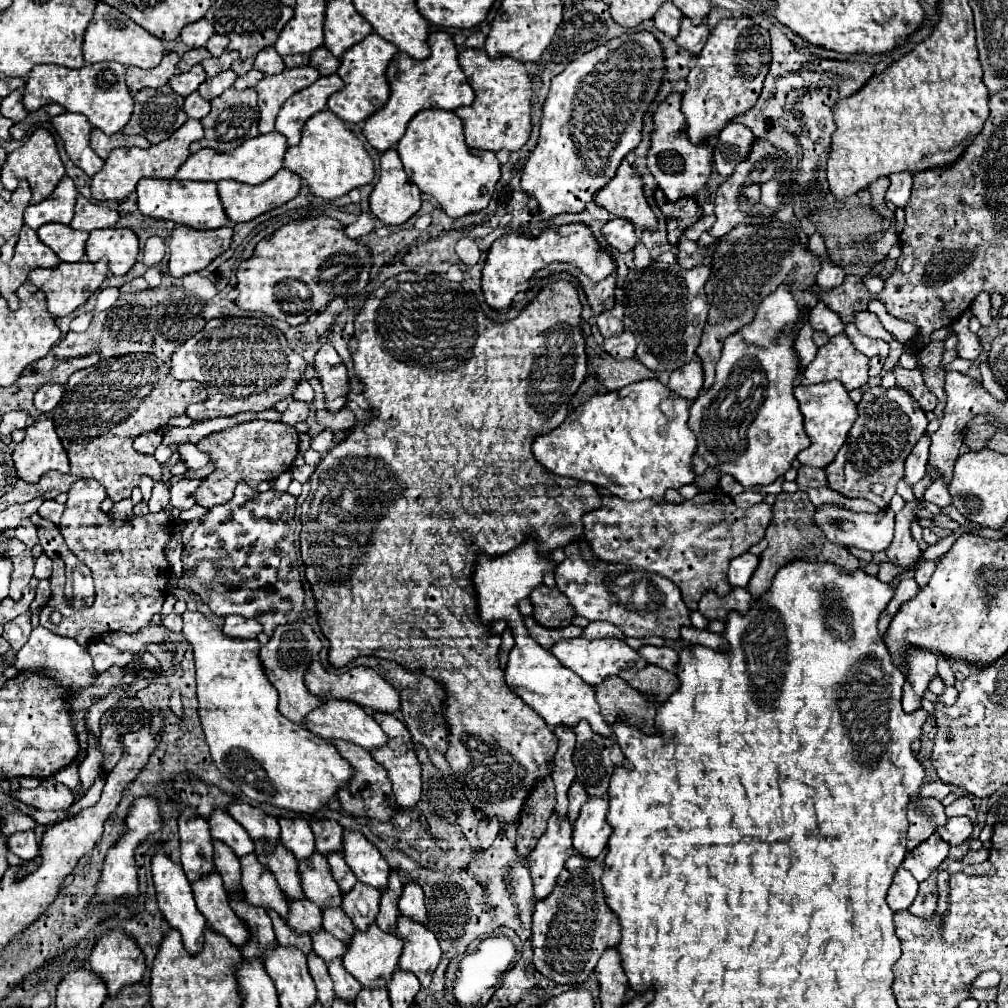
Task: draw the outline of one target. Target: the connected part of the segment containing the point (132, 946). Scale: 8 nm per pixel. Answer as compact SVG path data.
M108 929L98 939L88 965L104 979L110 997L124 985L138 983L146 971L146 959L138 943L122 929Z

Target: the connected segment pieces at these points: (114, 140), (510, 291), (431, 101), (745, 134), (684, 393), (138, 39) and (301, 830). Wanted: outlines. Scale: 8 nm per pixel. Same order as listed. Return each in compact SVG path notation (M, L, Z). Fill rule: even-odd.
M92 129L90 145L102 159L106 159L112 149L118 149L118 147L142 147L142 149L146 149L146 147L150 147L150 141L146 137L138 137L138 135L128 137L122 131L116 135L106 135L100 129Z
M582 223L560 225L558 229L548 227L542 231L538 239L530 239L518 233L506 233L500 239L496 239L488 251L488 259L482 271L482 293L492 309L506 313L514 305L516 293L530 291L540 279L546 279L554 273L570 273L580 281L592 311L604 313L614 307L616 285L606 283L614 269L616 267L610 253L600 247L590 227Z
M434 31L428 37L428 45L430 45L432 53L424 61L418 61L418 59L410 57L408 53L400 51L394 55L394 59L388 65L386 77L390 83L390 99L378 113L374 113L372 117L366 119L366 125L362 129L368 143L378 151L388 151L392 145L396 145L402 139L408 121L416 113L420 113L424 109L432 109L432 107L442 107L446 111L454 111L454 109L470 105L474 101L474 91L472 91L464 71L458 65L458 49L454 45L452 35L448 35L444 31Z
M728 123L722 133L718 135L716 147L714 147L714 163L716 163L716 171L724 177L734 173L734 167L742 161L746 161L752 143L754 143L754 135L748 127L738 125L738 123Z
M696 357L690 365L672 371L668 379L668 389L674 391L678 397L694 401L702 391L702 363Z
M98 3L94 11L94 19L90 21L90 27L84 35L84 61L86 63L98 63L98 61L118 61L128 67L140 67L140 69L154 69L160 65L164 57L164 45L158 37L136 25L130 17L122 15L120 11L112 9L106 3Z
M280 817L280 841L286 849L290 849L298 861L304 861L312 855L314 851L314 835L310 831L308 821L304 821L302 817L296 819L286 819Z

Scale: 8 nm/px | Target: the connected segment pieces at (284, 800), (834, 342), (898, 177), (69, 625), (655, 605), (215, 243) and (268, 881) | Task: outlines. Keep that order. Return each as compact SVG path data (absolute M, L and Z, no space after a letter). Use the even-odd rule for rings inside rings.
M186 611L184 629L188 643L194 649L196 659L196 697L198 697L198 717L210 745L210 755L216 767L252 801L270 803L282 809L298 813L314 813L336 797L338 787L346 785L350 779L350 765L338 755L332 743L316 737L300 723L292 723L278 711L278 693L268 681L264 667L260 663L260 643L258 639L234 639L222 633L222 629L200 611Z
M836 335L816 353L816 359L804 369L800 383L814 385L838 379L848 391L860 389L868 383L868 357L856 351L848 337Z
M906 171L894 173L894 175L890 175L890 181L892 183L886 191L886 201L890 201L894 207L904 207L908 203L908 197L910 197L912 175L906 175Z
M82 481L74 483L68 491L66 509L60 521L60 533L68 545L68 549L92 571L92 579L96 583L96 599L90 609L84 613L70 609L66 601L60 607L46 605L40 611L40 625L54 631L56 635L72 637L82 647L88 647L94 637L100 637L108 631L124 631L134 633L150 623L152 615L160 613L166 585L168 585L168 563L164 555L164 547L170 541L172 519L160 513L148 513L144 517L130 519L112 519L100 511L100 503L104 499L104 487L98 481ZM58 609L62 613L62 623L56 627L50 623L52 611Z
M572 543L564 549L566 559L556 567L556 585L570 599L580 617L586 617L588 621L608 621L636 639L652 635L678 639L680 629L690 625L690 611L680 597L680 589L670 579L620 563L598 561L596 565L590 565L582 561L576 545L578 543Z
M176 225L170 237L170 275L184 277L208 267L230 247L232 235L234 225L224 225L214 230L196 230Z
M248 853L240 857L242 865L242 891L244 899L258 907L272 907L278 915L286 915L288 903L270 871L258 861L256 853Z

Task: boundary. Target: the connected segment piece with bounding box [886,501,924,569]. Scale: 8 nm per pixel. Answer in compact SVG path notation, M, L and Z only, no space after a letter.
M922 501L906 503L906 507L896 513L896 533L892 545L886 549L888 561L902 567L902 569L914 569L918 561L918 543L910 537L910 525L914 523L914 509L922 509Z

